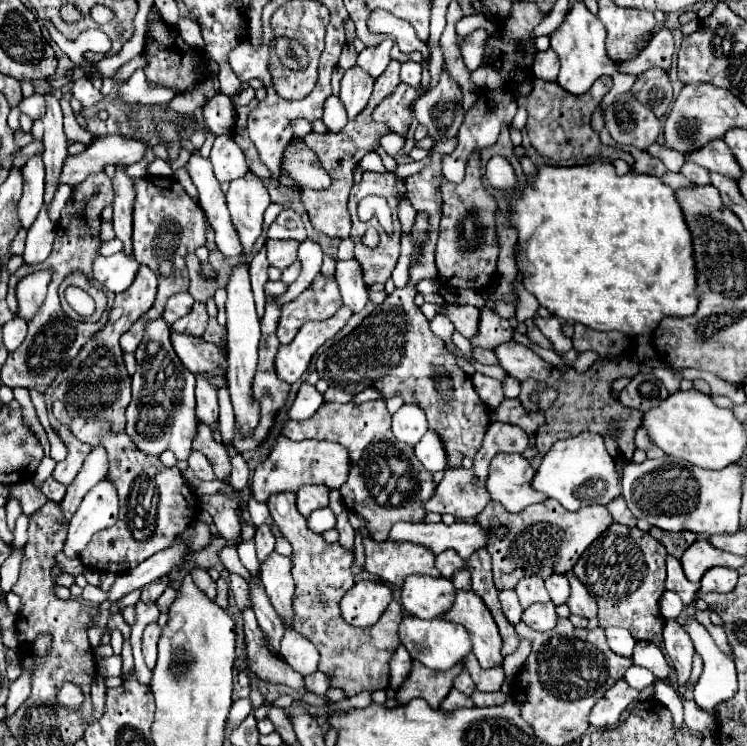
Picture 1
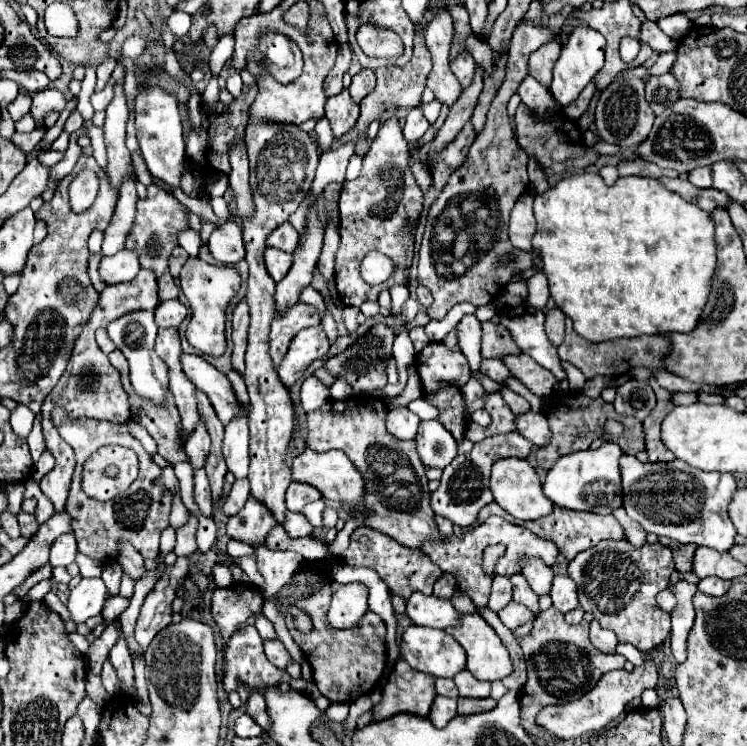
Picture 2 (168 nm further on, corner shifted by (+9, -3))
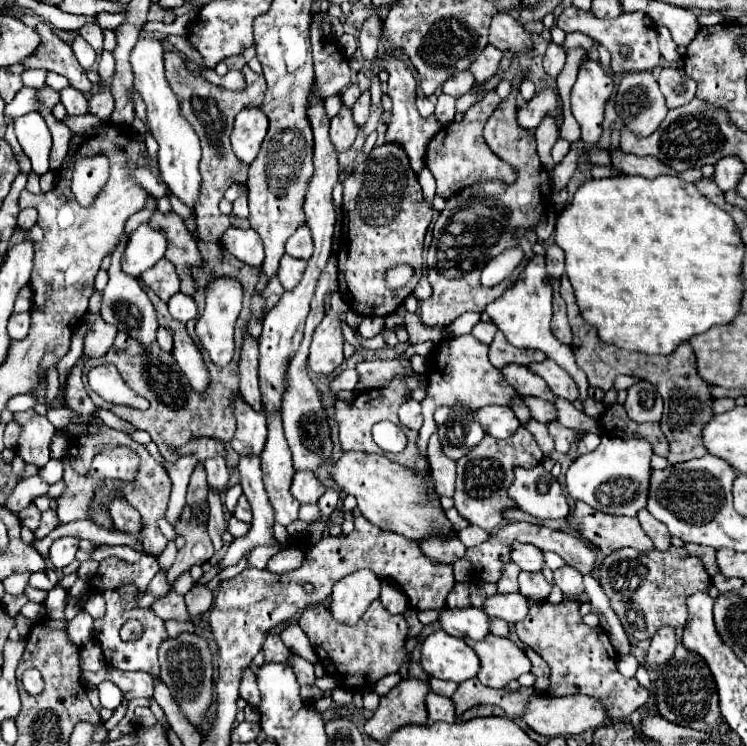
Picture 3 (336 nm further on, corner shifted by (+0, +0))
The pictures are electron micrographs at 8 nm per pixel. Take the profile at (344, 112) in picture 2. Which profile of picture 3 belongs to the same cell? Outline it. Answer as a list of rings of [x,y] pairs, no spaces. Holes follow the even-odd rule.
[[[342,105],[340,113],[336,117],[332,117],[332,125],[330,125],[330,141],[332,141],[334,149],[338,153],[348,151],[356,139],[356,133],[358,133],[358,127],[354,125],[352,111]]]

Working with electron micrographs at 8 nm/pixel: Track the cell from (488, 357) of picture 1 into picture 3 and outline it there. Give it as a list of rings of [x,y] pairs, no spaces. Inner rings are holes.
[[[510,365],[510,369],[502,369],[502,375],[506,377],[506,381],[510,381],[510,385],[514,385],[514,389],[518,389],[522,397],[540,397],[550,403],[556,401],[556,395],[550,391],[550,387],[528,367]]]

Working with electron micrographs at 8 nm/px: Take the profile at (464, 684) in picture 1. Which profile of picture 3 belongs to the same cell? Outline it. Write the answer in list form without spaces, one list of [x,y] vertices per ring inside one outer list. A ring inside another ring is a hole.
[[[434,677],[428,679],[428,685],[430,685],[430,691],[434,691],[434,693],[438,693],[438,695],[442,695],[442,697],[452,697],[452,693],[454,693],[456,687],[458,687],[458,685],[454,685],[452,681],[438,681],[438,679],[434,679]]]

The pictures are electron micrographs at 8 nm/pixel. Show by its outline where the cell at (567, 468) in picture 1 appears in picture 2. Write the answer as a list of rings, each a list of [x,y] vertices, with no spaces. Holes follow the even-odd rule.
[[[607,442],[597,450],[577,450],[561,456],[543,480],[543,494],[557,506],[569,510],[587,510],[595,514],[611,514],[613,508],[621,506],[621,476],[619,476],[619,456],[621,448],[615,442]]]

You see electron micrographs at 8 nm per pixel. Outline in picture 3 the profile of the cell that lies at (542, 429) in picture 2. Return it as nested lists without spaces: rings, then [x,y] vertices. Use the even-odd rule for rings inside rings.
[[[558,421],[548,423],[548,429],[550,429],[550,435],[556,441],[556,451],[558,453],[568,453],[570,445],[576,441],[576,431],[568,429],[568,427],[562,427]]]

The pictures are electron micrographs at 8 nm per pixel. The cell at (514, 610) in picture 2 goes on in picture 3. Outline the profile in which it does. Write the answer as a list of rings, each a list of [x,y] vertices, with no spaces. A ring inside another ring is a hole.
[[[496,593],[496,595],[484,599],[482,609],[490,617],[498,617],[508,623],[518,623],[528,613],[528,601],[526,601],[526,597],[522,597],[522,593],[506,593],[506,595]]]

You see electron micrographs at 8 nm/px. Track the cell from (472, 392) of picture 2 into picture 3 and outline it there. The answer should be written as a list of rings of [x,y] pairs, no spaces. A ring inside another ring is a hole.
[[[478,323],[478,325],[474,327],[472,335],[474,335],[478,341],[490,345],[492,339],[494,339],[494,335],[496,335],[496,329],[494,329],[494,325],[490,325],[490,323]]]

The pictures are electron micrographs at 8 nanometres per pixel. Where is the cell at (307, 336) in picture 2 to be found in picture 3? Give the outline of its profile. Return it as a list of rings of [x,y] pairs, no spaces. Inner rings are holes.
[[[332,293],[330,297],[330,309],[326,311],[322,323],[316,327],[312,343],[310,343],[310,357],[308,357],[308,367],[314,373],[320,375],[330,375],[334,373],[342,361],[342,315],[350,309],[346,301],[342,301],[340,293]]]

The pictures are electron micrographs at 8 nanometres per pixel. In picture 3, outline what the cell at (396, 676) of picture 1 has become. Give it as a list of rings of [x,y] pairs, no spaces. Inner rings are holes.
[[[382,581],[382,593],[380,593],[380,601],[382,605],[390,611],[390,613],[404,613],[408,609],[406,605],[406,597],[402,597],[402,591],[386,581]]]

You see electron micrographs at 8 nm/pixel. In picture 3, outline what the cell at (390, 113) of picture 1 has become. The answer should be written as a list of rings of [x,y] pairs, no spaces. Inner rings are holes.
[[[380,145],[376,147],[364,163],[352,169],[344,185],[344,205],[342,205],[342,237],[340,237],[340,251],[338,251],[338,293],[350,305],[350,309],[364,317],[386,317],[394,313],[404,299],[414,291],[418,279],[422,277],[422,247],[428,225],[432,221],[432,209],[422,197],[420,183],[406,161],[406,153],[398,149],[398,145]],[[398,265],[410,265],[414,269],[412,279],[404,287],[388,287],[384,277],[386,271]]]

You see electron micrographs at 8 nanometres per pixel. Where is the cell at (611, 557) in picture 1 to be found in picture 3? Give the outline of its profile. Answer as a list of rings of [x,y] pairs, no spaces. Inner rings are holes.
[[[670,547],[668,551],[652,549],[650,553],[638,553],[636,549],[620,549],[618,553],[612,553],[602,561],[598,573],[600,573],[600,585],[608,595],[610,607],[618,615],[624,631],[628,633],[628,637],[638,641],[650,639],[662,625],[674,625],[676,629],[684,627],[688,619],[686,599],[698,591],[708,591],[712,585],[710,575],[706,573],[702,561],[698,557],[690,557],[684,549],[676,549],[676,547]]]

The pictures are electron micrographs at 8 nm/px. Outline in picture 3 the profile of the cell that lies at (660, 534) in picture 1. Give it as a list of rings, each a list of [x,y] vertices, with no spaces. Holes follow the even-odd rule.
[[[688,543],[688,545],[684,545],[684,549],[686,549],[690,555],[696,555],[698,559],[702,559],[702,563],[706,565],[706,571],[710,573],[710,577],[714,577],[714,575],[718,573],[718,563],[716,563],[716,549],[714,549],[714,547],[702,547],[702,545]]]

